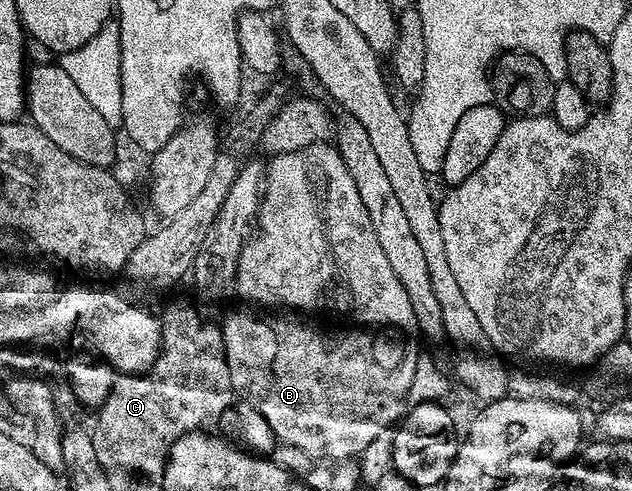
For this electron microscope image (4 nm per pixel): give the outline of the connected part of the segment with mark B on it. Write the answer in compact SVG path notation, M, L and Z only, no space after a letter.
M320 143L301 147L301 151L272 156L270 161L266 166L267 179L263 183L257 228L241 251L233 286L234 292L239 292L240 299L251 305L251 309L244 313L229 314L227 322L222 322L221 325L225 355L229 363L229 379L236 394L259 411L269 427L273 427L276 442L301 447L305 455L315 457L322 463L350 461L358 458L377 435L390 430L404 416L409 387L413 384L414 371L421 354L419 324L413 315L413 303L409 303L409 294L405 292L405 287L401 287L401 279L397 279L385 251L381 251L381 243L377 243L373 223L369 223L369 211L365 211L365 203L361 203L357 186L353 184L353 178L334 144Z

